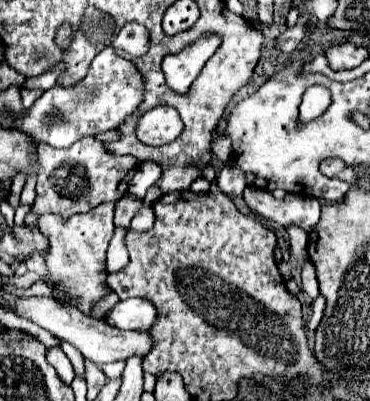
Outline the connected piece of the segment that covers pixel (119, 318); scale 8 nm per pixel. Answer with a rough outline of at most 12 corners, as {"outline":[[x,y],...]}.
{"outline":[[127,298],[105,316],[117,330],[149,330],[155,308],[149,300]]}

